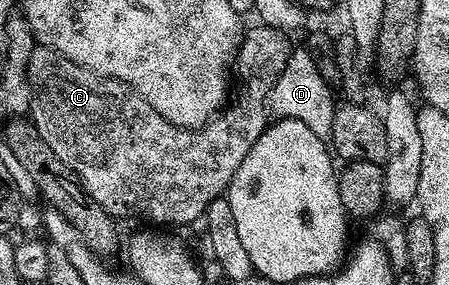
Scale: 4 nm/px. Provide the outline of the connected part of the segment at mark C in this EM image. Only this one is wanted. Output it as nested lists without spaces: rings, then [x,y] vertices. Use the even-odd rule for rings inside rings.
[[[256,24],[246,30],[243,42],[239,44],[239,53],[235,57],[234,72],[237,74],[237,84],[233,89],[233,100],[214,120],[197,129],[183,129],[179,125],[169,123],[169,119],[161,116],[137,90],[131,88],[125,82],[115,81],[111,77],[100,77],[99,74],[89,71],[69,59],[65,59],[65,55],[61,55],[57,51],[36,47],[29,59],[29,67],[27,68],[27,78],[31,88],[29,117],[30,120],[34,121],[37,131],[41,131],[41,139],[45,139],[45,143],[49,143],[49,147],[53,147],[53,155],[57,155],[57,159],[61,159],[61,163],[65,163],[79,176],[79,184],[83,186],[83,190],[111,217],[122,219],[122,217],[135,217],[140,213],[145,220],[152,221],[155,224],[152,226],[155,227],[187,225],[190,221],[195,220],[198,222],[204,216],[211,201],[226,194],[233,175],[237,175],[237,167],[241,167],[241,159],[245,159],[245,155],[249,155],[249,147],[253,147],[253,143],[257,143],[257,139],[268,127],[271,92],[281,75],[281,71],[285,71],[287,61],[291,58],[293,45],[292,42],[287,42],[287,37],[288,34],[284,30],[270,29],[265,24]]]

